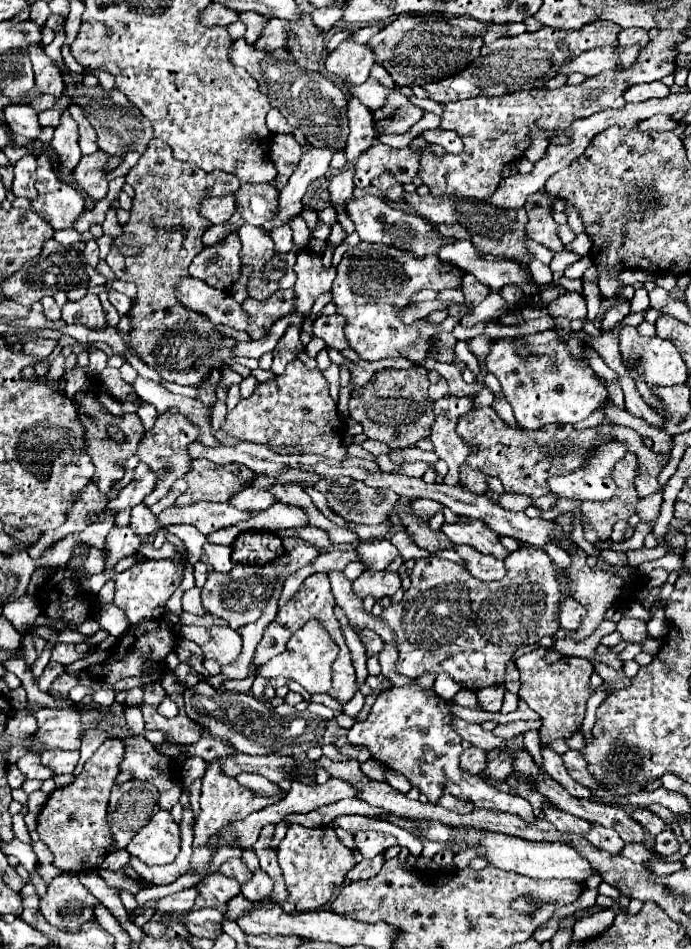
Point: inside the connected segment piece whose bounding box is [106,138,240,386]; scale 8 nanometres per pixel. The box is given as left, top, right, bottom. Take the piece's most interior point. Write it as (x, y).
(165, 223)

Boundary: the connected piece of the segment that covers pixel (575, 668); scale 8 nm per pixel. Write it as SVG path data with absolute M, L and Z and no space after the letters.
M538 648L530 654L524 654L518 658L516 666L520 670L520 692L518 696L542 718L542 728L540 728L540 740L542 742L552 742L556 738L572 738L584 720L586 712L586 702L594 694L594 686L590 686L590 674L594 672L592 664L584 658L578 656L562 656L554 664L546 664L546 648Z

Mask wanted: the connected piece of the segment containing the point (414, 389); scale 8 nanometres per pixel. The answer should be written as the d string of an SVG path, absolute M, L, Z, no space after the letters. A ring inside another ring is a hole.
M414 366L410 370L384 368L376 372L376 382L368 382L366 388L350 398L350 416L364 426L364 434L370 440L380 440L390 448L408 448L422 438L430 436L434 424L432 404L428 402L428 378L426 368Z

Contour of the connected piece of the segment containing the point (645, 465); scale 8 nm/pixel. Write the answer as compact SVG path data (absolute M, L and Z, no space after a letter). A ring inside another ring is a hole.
M620 426L618 438L622 438L622 442L626 442L626 446L630 446L630 452L634 452L638 456L636 488L638 488L640 498L658 492L660 490L658 476L662 474L662 470L670 462L670 456L662 454L662 452L654 452L650 446L644 444L644 438L632 428Z

